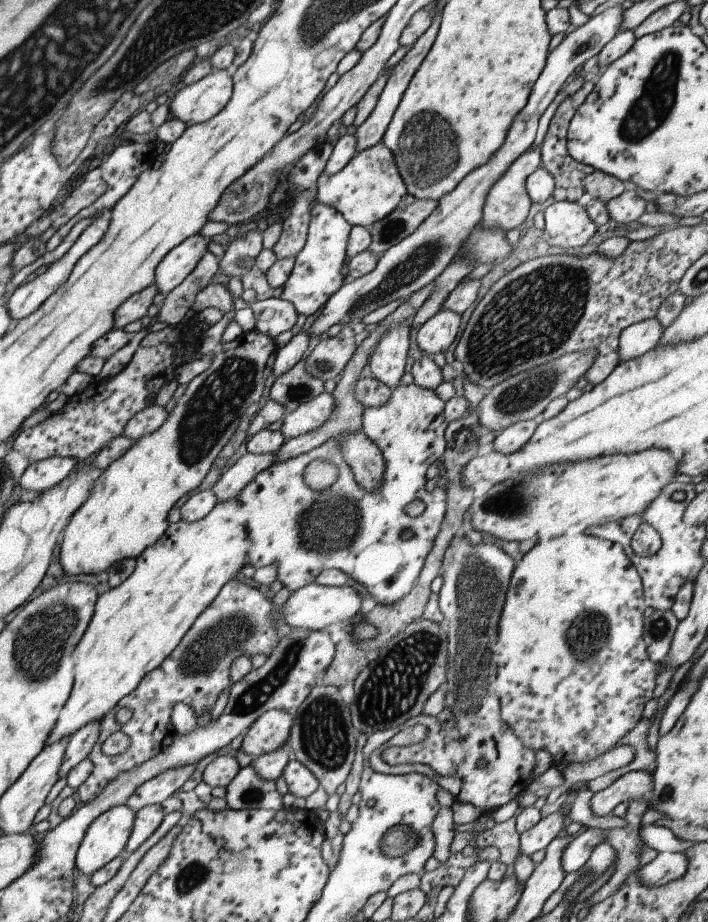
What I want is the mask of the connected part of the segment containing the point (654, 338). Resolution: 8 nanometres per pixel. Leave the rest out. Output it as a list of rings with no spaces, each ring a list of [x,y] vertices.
[[[656,318],[627,326],[618,337],[618,360],[627,361],[653,349],[660,340],[662,327]]]

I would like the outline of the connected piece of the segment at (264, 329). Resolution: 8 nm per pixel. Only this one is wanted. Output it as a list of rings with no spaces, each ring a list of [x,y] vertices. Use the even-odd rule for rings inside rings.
[[[279,298],[256,301],[249,308],[255,318],[254,330],[273,340],[278,334],[290,330],[298,316],[289,302]]]

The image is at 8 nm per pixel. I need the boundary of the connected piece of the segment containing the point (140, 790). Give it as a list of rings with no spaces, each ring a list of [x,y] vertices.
[[[195,765],[166,771],[155,776],[152,780],[141,784],[126,800],[126,806],[135,814],[141,808],[155,805],[171,797],[175,790],[185,783],[194,771]]]

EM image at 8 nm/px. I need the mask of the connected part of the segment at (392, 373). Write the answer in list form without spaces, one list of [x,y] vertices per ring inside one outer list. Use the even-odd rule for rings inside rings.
[[[394,327],[381,338],[369,356],[369,370],[377,381],[393,390],[404,375],[410,327]]]

